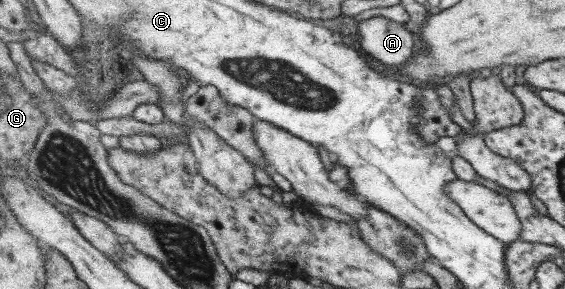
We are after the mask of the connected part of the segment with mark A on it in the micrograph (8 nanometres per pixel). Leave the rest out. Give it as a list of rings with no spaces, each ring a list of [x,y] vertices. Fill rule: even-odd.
[[[376,16],[359,22],[357,32],[365,54],[381,64],[401,66],[416,53],[416,40],[406,23]]]

